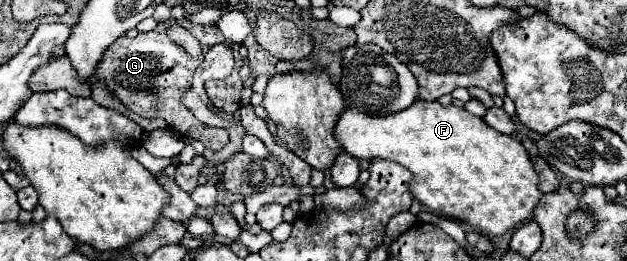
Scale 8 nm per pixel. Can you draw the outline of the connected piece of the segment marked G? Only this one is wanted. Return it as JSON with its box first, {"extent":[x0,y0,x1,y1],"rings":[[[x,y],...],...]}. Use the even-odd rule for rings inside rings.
{"extent":[96,18,228,151],"rings":[[[170,18],[148,33],[138,33],[134,39],[118,37],[106,51],[96,67],[96,79],[104,85],[136,115],[146,119],[164,119],[169,127],[178,131],[184,139],[196,139],[206,149],[220,151],[228,143],[228,131],[218,127],[208,127],[192,115],[192,111],[180,105],[182,93],[192,87],[192,75],[200,63],[200,57],[190,57],[178,43],[170,41],[166,31],[175,20]]]}

